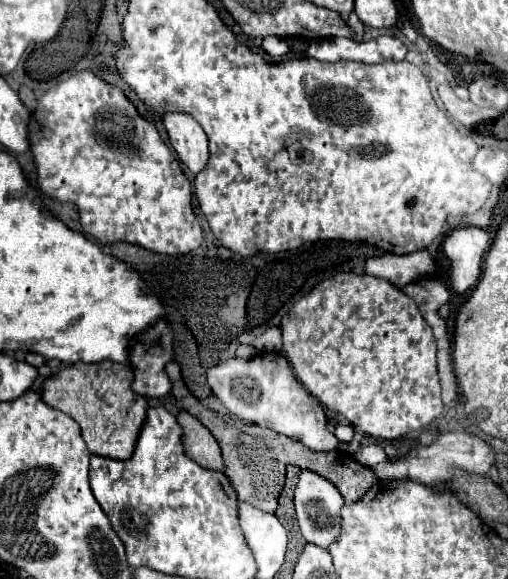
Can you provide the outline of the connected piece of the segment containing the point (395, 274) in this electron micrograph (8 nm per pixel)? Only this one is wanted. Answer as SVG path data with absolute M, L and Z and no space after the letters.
M427 249L407 253L407 255L385 253L381 257L371 257L365 265L367 275L387 279L401 289L417 279L433 275L435 271L437 271L435 261Z

